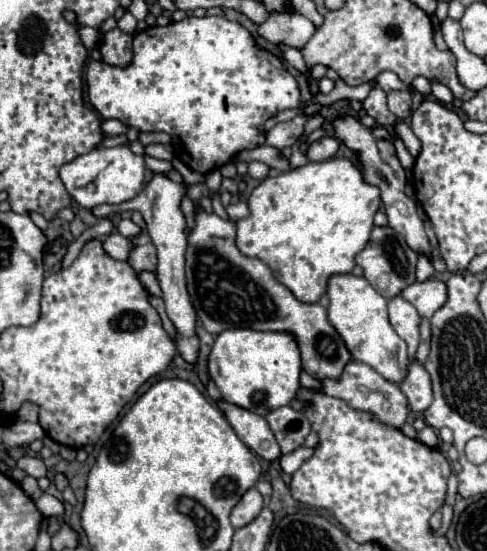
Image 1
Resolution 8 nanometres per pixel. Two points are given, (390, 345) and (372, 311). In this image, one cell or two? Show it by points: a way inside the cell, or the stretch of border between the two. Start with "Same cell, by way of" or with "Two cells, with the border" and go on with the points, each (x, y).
Same cell, by way of (382, 328)

